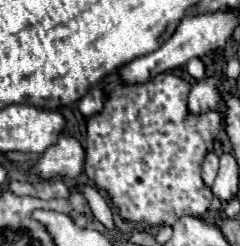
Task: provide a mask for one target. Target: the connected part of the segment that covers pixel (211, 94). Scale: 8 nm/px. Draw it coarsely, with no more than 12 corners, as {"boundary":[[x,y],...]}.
{"boundary":[[216,76],[198,80],[188,96],[188,110],[200,114],[222,102]]}

